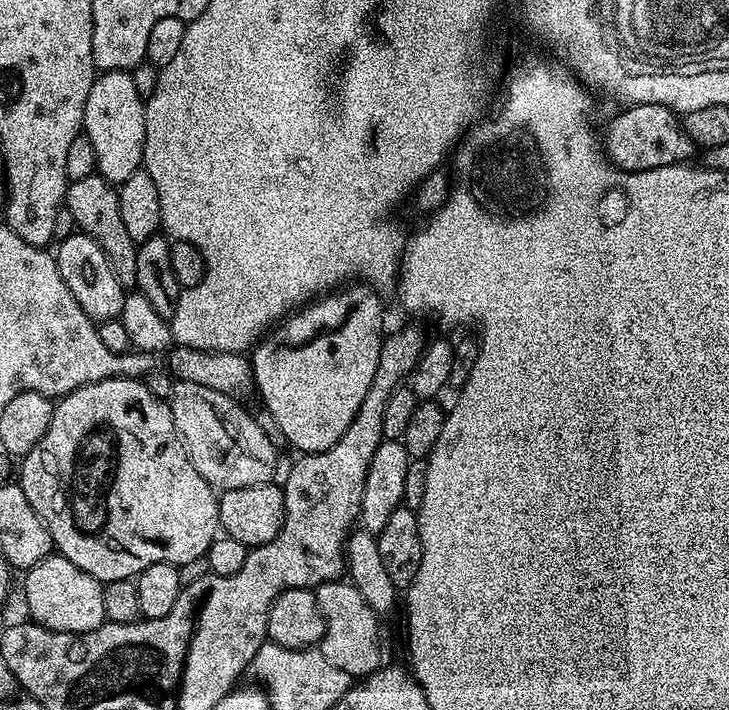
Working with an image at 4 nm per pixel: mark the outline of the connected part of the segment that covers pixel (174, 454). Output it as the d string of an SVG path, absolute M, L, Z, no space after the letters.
M103 380L82 386L69 396L59 397L46 434L42 434L38 446L34 446L34 450L30 450L19 461L18 476L19 472L20 488L30 501L30 506L34 506L38 518L42 518L46 530L50 530L55 551L70 562L74 562L78 570L86 570L86 574L90 574L95 580L101 582L133 579L139 576L142 570L146 570L146 566L154 566L158 562L179 566L193 562L199 556L207 557L208 547L221 531L217 489L209 485L191 464L187 450L182 446L180 435L176 432L171 407L163 399L155 397L146 384L139 380Z

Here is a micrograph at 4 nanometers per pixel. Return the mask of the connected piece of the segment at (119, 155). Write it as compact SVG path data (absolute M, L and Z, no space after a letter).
M131 71L100 72L90 86L82 132L94 146L95 171L113 186L124 184L132 174L141 171L146 138L145 103L134 86Z

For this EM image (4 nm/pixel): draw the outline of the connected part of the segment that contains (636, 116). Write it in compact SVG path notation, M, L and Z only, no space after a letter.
M644 103L629 105L622 109L604 134L604 150L617 168L628 172L644 172L658 166L687 163L698 150L697 145L683 130L679 117L672 109L661 104Z

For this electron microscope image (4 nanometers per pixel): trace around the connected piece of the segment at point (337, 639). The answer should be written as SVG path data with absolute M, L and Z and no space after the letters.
M347 579L331 580L314 589L318 610L324 619L324 637L318 645L319 652L338 670L346 670L353 678L363 678L382 667L380 660L380 620L378 612L370 608L355 585Z

